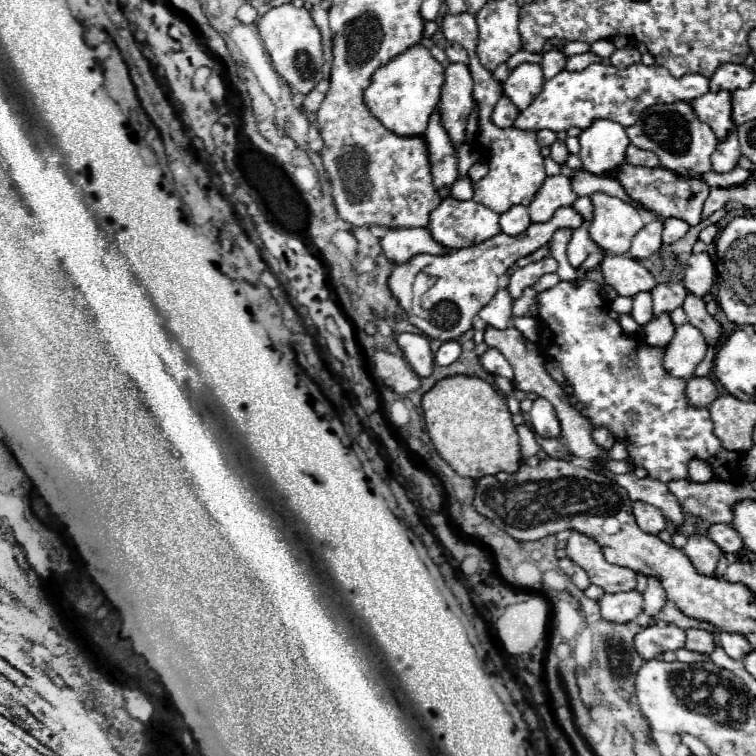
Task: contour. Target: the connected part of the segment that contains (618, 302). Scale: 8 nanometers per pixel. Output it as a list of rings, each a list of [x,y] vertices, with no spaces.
[[[618,296],[612,306],[612,310],[616,310],[618,314],[630,314],[632,312],[632,298],[624,298],[624,296]]]

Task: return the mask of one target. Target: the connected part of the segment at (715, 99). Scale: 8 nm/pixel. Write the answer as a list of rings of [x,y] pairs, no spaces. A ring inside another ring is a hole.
[[[706,92],[700,98],[690,100],[690,106],[700,122],[706,122],[718,140],[726,138],[726,132],[734,128],[730,120],[730,92]]]

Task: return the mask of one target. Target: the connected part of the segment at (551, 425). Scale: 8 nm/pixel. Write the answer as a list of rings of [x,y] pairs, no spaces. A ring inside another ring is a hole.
[[[536,398],[530,410],[530,426],[538,436],[560,438],[558,420],[554,420],[554,408],[546,398]]]

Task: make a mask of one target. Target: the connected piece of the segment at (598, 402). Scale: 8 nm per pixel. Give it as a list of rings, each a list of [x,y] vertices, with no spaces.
[[[584,278],[578,286],[570,282],[558,282],[554,288],[538,294],[538,320],[542,322],[542,336],[538,346],[546,358],[560,362],[566,380],[574,386],[578,402],[584,404],[582,412],[594,420],[596,428],[606,426],[616,438],[626,438],[630,456],[636,460],[636,464],[646,468],[650,478],[662,482],[670,480],[670,476],[688,478],[688,462],[692,458],[706,460],[718,480],[730,482],[738,478],[740,454],[726,452],[722,448],[722,442],[712,432],[714,426],[706,408],[694,408],[688,404],[684,394],[686,380],[674,378],[662,368],[664,348],[652,348],[638,338],[624,336],[618,320],[608,316],[608,302],[602,300],[600,286],[596,282],[588,278]]]

